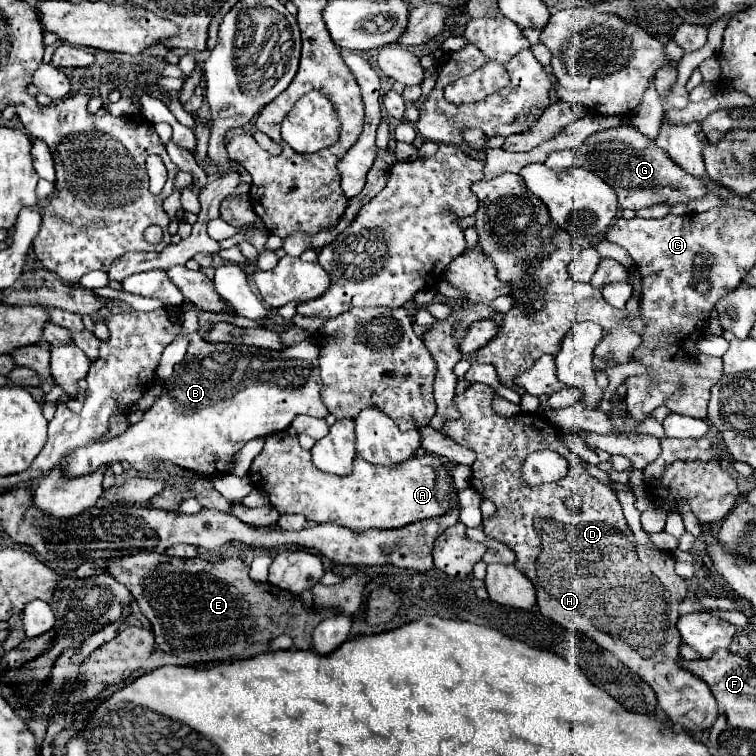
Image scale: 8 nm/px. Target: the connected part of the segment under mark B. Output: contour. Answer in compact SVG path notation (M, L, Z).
M183 319L183 335L189 335L189 351L181 363L175 365L175 373L165 383L163 395L155 401L151 409L145 411L145 417L125 429L121 435L109 441L95 441L79 449L71 449L63 455L61 473L69 479L93 473L105 465L113 463L127 463L129 467L137 469L139 473L155 475L161 461L169 461L189 471L197 471L209 477L225 475L229 469L231 457L249 441L257 437L267 437L279 431L285 431L295 415L313 415L325 417L329 411L325 409L323 401L319 399L321 377L319 377L319 363L317 353L319 347L303 341L291 347L283 347L281 351L267 351L261 347L245 347L241 343L223 343L211 345L199 341L197 337L197 319L191 321Z

